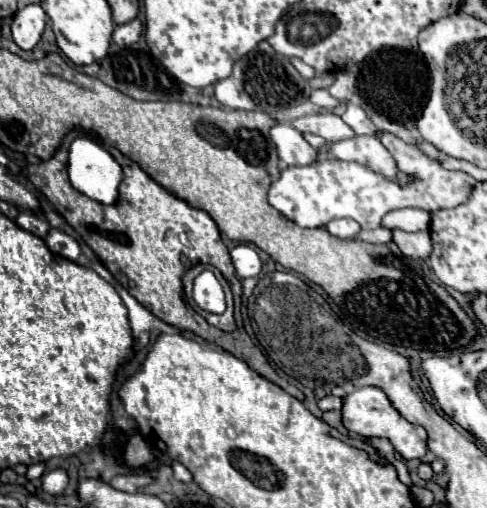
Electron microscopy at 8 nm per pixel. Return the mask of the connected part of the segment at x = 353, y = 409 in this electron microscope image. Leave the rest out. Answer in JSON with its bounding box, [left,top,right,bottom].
[342,387,428,459]

